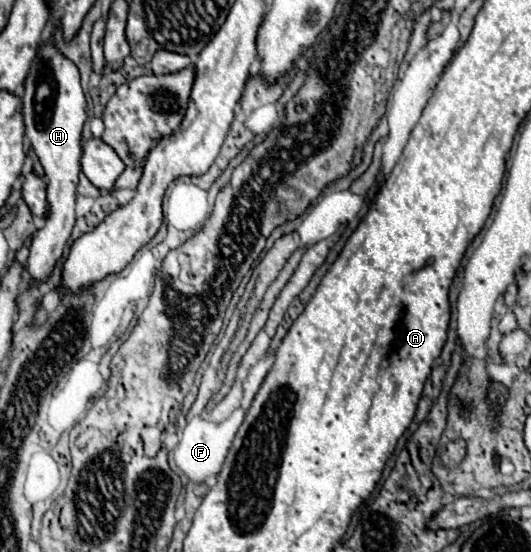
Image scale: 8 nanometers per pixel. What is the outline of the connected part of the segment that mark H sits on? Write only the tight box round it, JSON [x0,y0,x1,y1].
[24,42,86,282]

